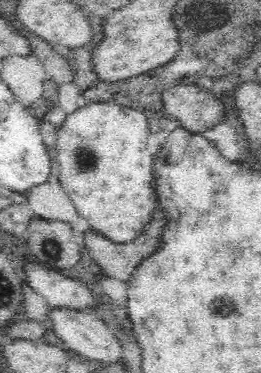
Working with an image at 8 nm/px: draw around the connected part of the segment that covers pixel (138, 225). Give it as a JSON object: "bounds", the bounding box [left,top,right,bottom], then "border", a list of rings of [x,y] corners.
{"bounds":[55,103,156,244],"border":[[[88,103],[70,113],[57,130],[55,157],[60,165],[58,178],[62,188],[89,229],[115,244],[134,242],[152,221],[156,196],[152,188],[154,158],[146,148],[149,134],[146,114],[114,103]]]}

